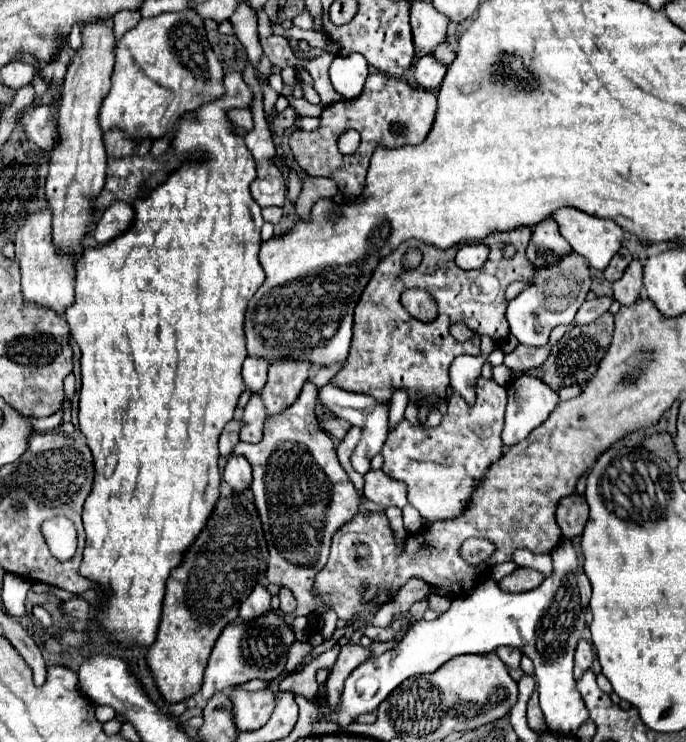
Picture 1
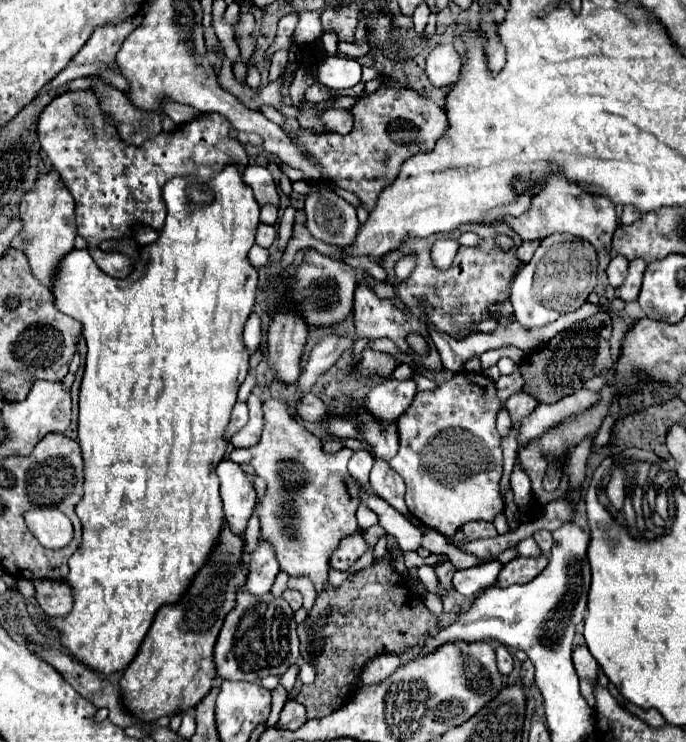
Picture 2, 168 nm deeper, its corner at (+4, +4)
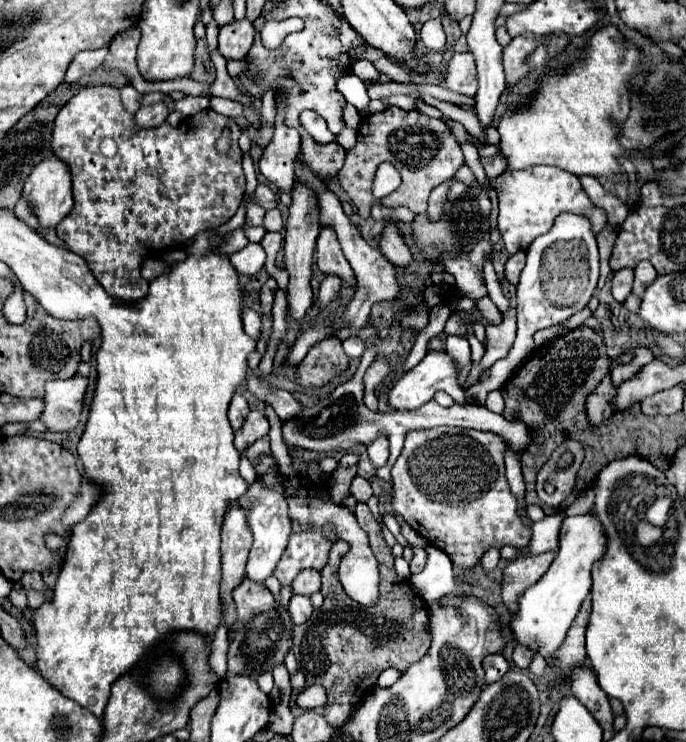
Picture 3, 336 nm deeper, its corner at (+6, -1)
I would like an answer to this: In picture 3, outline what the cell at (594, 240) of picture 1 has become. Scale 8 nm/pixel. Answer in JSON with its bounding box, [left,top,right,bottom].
[493,165,607,255]

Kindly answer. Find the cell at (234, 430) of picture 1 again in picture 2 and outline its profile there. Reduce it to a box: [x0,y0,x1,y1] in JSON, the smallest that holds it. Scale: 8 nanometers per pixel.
[227,402,247,438]

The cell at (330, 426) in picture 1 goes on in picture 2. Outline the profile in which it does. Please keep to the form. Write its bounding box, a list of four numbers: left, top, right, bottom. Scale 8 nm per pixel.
[295,392,327,422]

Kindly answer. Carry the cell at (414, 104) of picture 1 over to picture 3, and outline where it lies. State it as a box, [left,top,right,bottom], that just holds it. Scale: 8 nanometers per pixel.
[337,107,465,219]

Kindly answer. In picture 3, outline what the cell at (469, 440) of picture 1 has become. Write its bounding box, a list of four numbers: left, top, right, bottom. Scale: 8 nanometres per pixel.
[391,427,531,571]

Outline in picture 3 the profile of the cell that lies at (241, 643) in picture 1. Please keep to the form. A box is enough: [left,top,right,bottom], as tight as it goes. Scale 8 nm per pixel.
[227,579,293,677]

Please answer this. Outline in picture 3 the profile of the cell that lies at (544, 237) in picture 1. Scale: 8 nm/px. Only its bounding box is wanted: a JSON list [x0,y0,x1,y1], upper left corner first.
[505,251,525,283]

